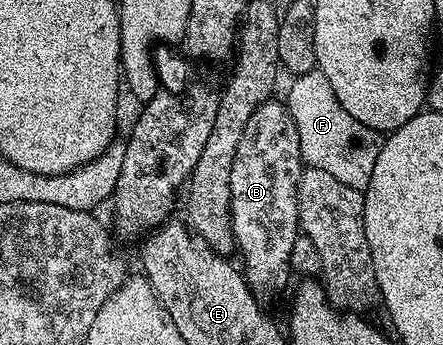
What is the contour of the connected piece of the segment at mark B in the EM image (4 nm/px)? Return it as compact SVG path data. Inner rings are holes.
M269 100L263 102L262 105L254 112L254 116L250 116L249 123L242 132L242 140L238 144L238 152L234 152L234 168L230 168L230 200L232 201L232 235L236 237L236 245L238 254L244 257L243 273L248 280L248 287L257 299L272 298L284 286L284 281L288 277L293 277L291 266L291 248L294 246L296 235L301 233L300 229L300 175L304 173L306 167L304 159L300 156L300 145L298 144L298 128L295 120L290 116L287 105L283 101Z

